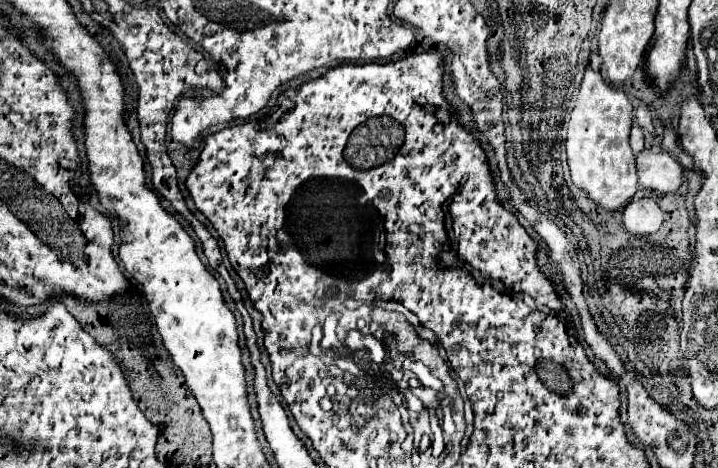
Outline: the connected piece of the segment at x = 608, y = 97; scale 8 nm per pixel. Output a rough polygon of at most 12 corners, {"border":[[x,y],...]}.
{"border":[[587,68],[565,142],[595,206],[637,192],[633,106]]}

